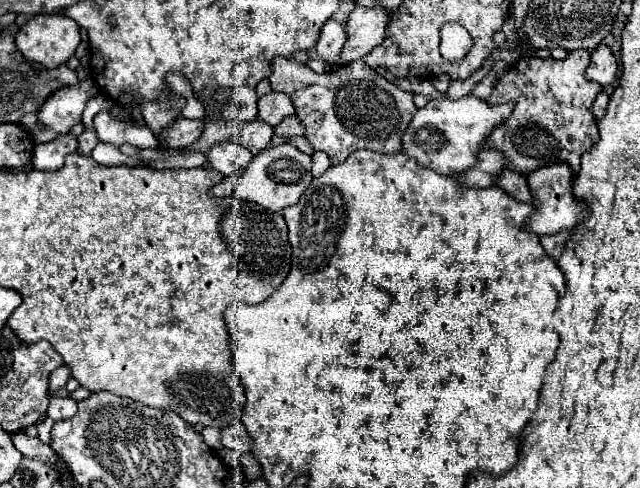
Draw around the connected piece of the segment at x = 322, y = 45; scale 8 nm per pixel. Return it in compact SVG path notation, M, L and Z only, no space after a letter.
M328 20L320 32L316 52L328 64L338 64L338 56L342 56L342 48L346 44L346 32L340 22Z

